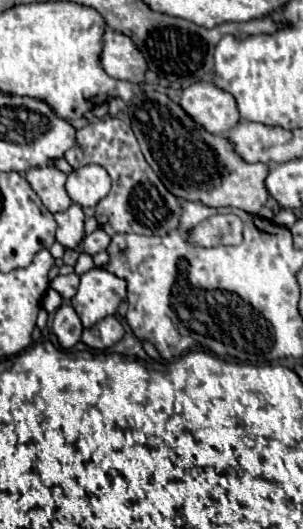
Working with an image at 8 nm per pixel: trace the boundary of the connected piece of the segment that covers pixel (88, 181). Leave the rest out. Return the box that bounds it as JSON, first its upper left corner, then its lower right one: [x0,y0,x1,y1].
[66,165,111,207]

